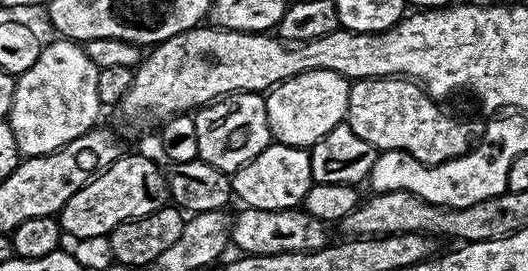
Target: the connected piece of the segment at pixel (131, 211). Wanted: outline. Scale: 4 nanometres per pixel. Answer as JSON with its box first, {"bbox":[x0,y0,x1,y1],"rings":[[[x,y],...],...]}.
{"bbox":[57,153,168,239],"rings":[[[131,153],[128,157],[116,156],[90,183],[81,187],[57,215],[60,230],[71,239],[108,236],[117,226],[132,217],[148,217],[168,204],[167,179],[147,157]]]}

